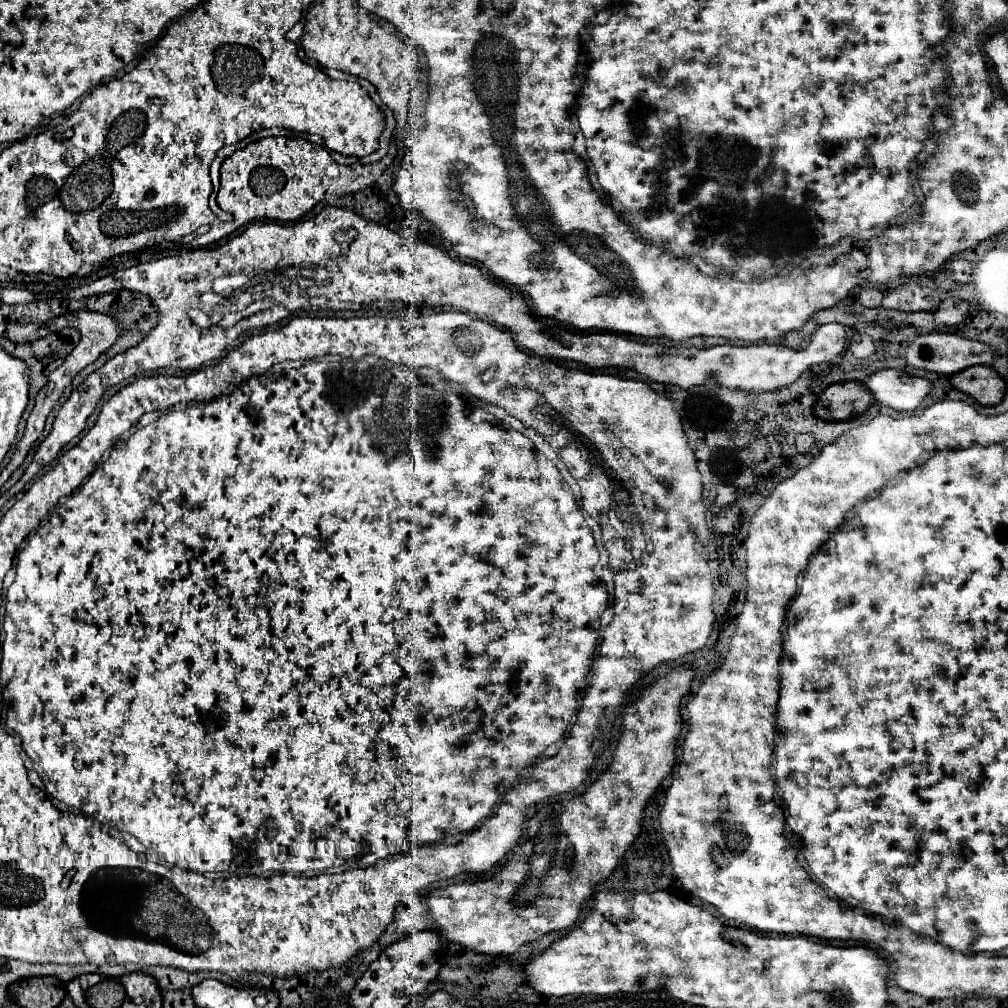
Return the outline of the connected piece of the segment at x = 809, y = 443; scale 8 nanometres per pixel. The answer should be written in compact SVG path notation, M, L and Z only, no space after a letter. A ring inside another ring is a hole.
M812 433L796 435L796 453L806 455L806 453L810 453L814 449L814 445L816 445L816 437Z

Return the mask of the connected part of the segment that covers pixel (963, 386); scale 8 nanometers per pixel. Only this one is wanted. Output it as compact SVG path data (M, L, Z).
M982 365L952 375L950 383L954 389L970 395L980 405L998 405L1006 393L1004 379L994 369Z

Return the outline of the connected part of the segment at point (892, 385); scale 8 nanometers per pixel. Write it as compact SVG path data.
M884 369L866 379L866 387L874 399L896 411L914 411L930 395L932 383L922 377L912 377L904 371Z

